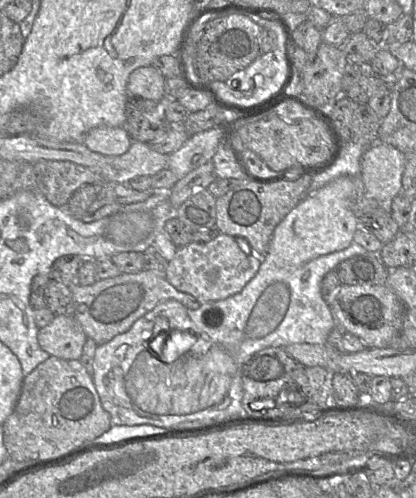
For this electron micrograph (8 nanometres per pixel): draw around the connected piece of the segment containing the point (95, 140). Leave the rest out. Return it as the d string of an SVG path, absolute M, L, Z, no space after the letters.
M98 126L87 133L83 144L105 156L120 156L128 151L132 142L122 127Z

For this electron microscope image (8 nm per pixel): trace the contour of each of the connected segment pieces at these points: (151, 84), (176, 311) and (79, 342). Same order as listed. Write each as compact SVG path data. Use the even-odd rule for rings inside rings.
M144 66L135 69L128 78L129 95L153 101L161 101L165 97L165 77L154 67Z
M352 242L344 250L320 256L300 267L277 267L271 261L271 256L266 254L256 275L233 296L202 303L196 310L176 300L157 304L127 332L97 345L92 380L102 407L111 416L112 425L151 425L168 429L181 423L202 425L246 415L242 406L242 367L245 362L256 352L268 347L284 348L301 343L326 345L329 333L337 324L330 306L321 295L321 282L342 261L366 252L364 247ZM168 332L171 335L164 343L162 356L159 356L150 349L150 341Z
M55 316L38 332L40 347L50 356L65 360L79 360L87 338L74 316Z

